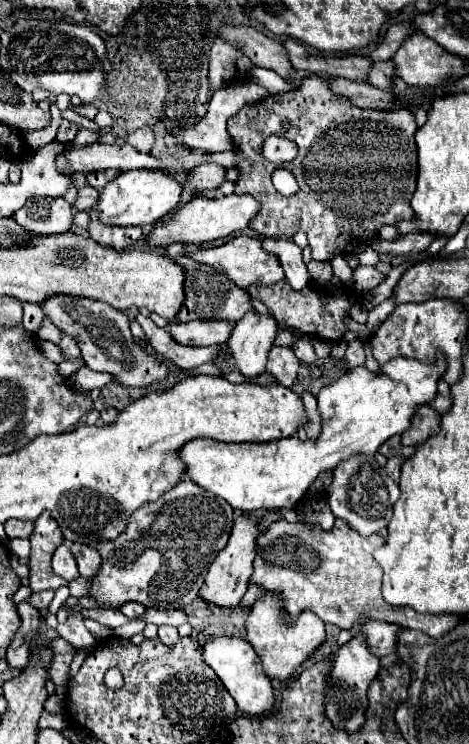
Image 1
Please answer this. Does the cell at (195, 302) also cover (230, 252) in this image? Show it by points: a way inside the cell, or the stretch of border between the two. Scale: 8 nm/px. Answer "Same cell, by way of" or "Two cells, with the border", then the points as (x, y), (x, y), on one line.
Two cells, with the border (189, 255), (196, 262), (210, 265), (214, 270), (217, 270), (217, 273), (225, 274), (229, 281), (234, 282), (242, 290), (247, 290)

